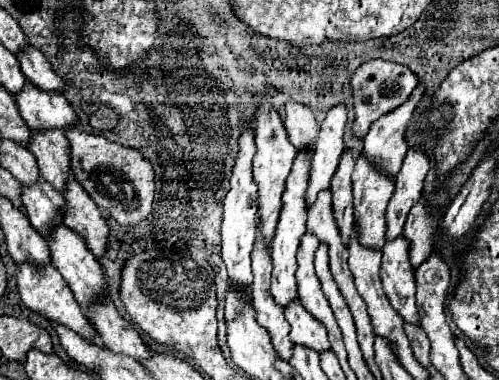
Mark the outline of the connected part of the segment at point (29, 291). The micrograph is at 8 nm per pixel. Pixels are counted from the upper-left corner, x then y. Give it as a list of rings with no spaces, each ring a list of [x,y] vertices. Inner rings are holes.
[[[22,263],[18,265],[18,293],[22,297],[22,303],[40,313],[42,317],[54,321],[54,323],[60,323],[64,327],[70,327],[72,331],[80,333],[84,339],[88,341],[94,341],[96,339],[96,331],[94,331],[94,325],[88,321],[88,317],[82,313],[80,305],[76,303],[68,283],[62,279],[62,275],[50,265],[50,267],[32,267],[30,263]]]

